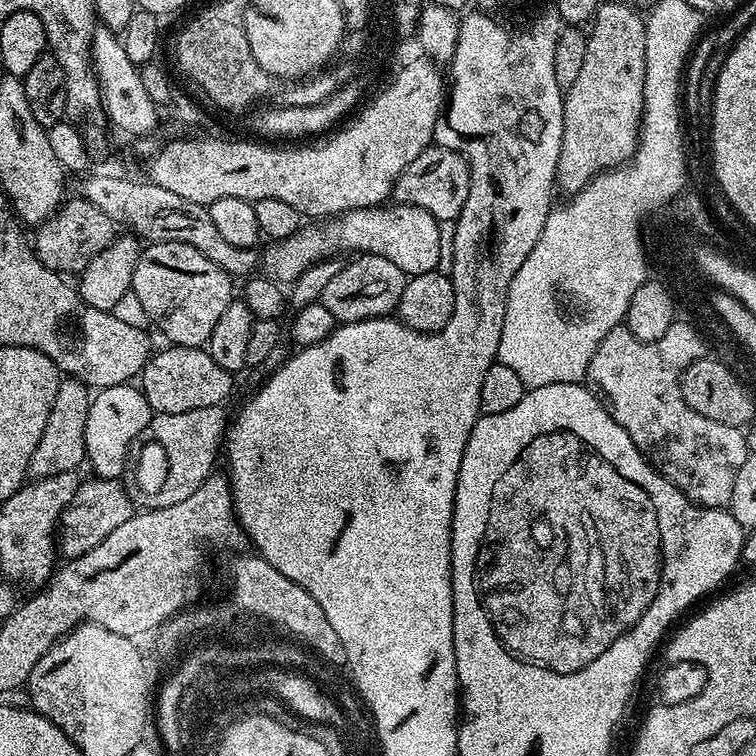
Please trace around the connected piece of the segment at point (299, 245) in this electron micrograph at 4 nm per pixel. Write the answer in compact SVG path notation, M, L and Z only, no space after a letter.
M397 203L375 208L352 208L321 224L324 225L303 227L284 240L269 243L260 258L263 273L269 279L290 284L315 263L352 250L356 254L389 258L407 276L436 270L440 258L440 223L425 208Z

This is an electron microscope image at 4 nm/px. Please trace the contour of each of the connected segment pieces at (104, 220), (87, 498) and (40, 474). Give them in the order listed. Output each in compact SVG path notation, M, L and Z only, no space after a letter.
M83 198L65 199L56 213L35 229L34 251L50 270L61 274L79 274L90 265L90 260L110 246L118 235L117 225L94 202Z
M103 478L81 479L74 498L66 506L66 510L60 515L58 525L58 552L61 557L68 560L77 560L86 550L94 550L106 534L114 531L114 526L122 526L126 518L130 518L134 511L132 500L128 497L126 489L120 485L119 479L105 480Z
M65 375L58 386L58 394L54 394L54 406L50 406L50 415L46 417L46 426L42 429L42 438L38 438L38 446L34 446L34 454L30 454L28 476L32 480L45 480L54 474L76 472L79 464L85 463L88 447L86 446L86 418L90 418L90 406L93 393L76 376Z

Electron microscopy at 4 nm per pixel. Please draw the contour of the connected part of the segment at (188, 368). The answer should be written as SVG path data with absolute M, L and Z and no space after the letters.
M181 344L164 347L168 348L162 349L157 356L155 353L138 377L138 387L153 413L179 414L202 407L218 407L225 403L224 399L232 392L233 373L222 370L222 366L218 366L218 362L214 362L214 358L210 358L210 354L203 347L187 348Z

